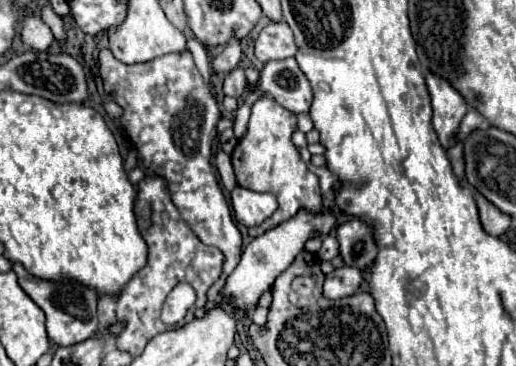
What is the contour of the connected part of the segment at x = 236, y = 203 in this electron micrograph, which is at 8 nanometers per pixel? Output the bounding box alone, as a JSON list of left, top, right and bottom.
[231,187,277,227]

